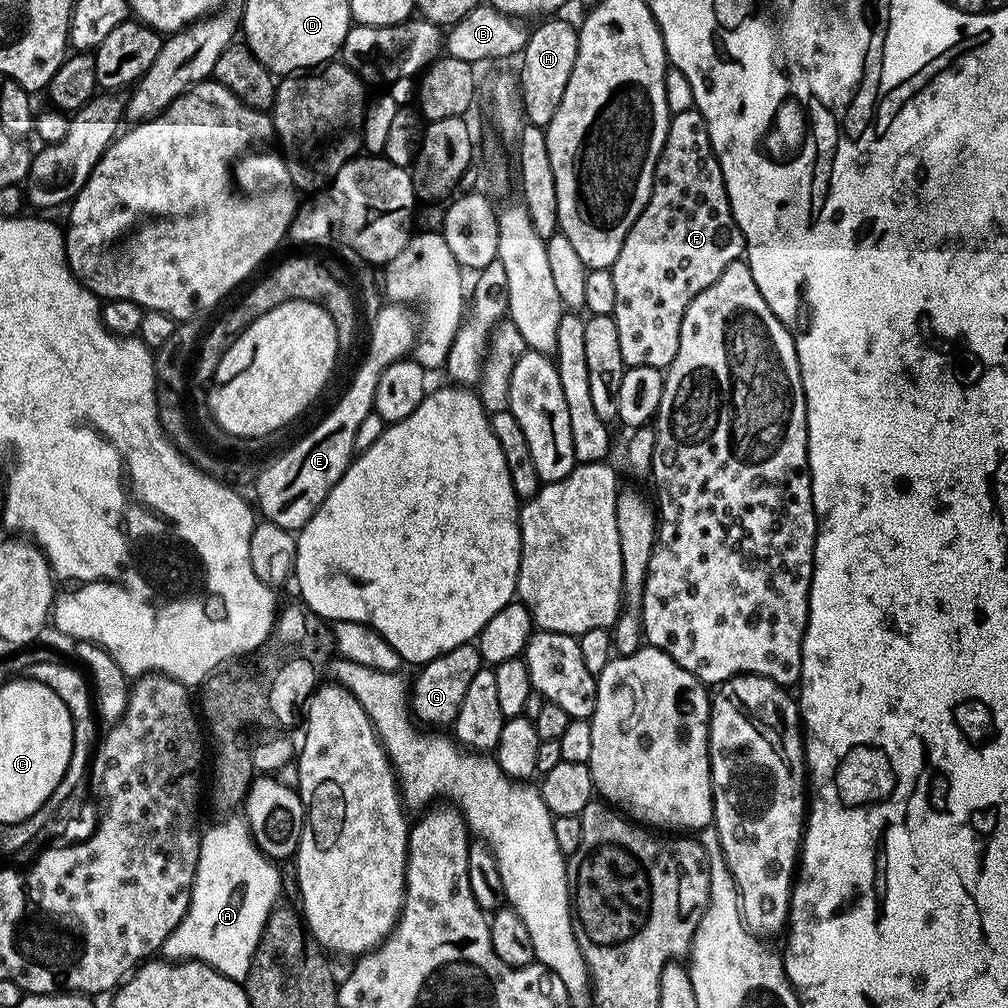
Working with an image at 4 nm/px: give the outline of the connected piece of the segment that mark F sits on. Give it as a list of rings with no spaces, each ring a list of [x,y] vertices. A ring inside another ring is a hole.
[[[695,106],[690,110],[682,110],[675,113],[668,122],[666,142],[664,143],[662,154],[656,163],[650,198],[646,202],[644,209],[638,214],[636,221],[630,226],[626,238],[622,242],[622,250],[618,250],[618,258],[612,263],[611,267],[612,277],[614,278],[614,310],[611,316],[618,326],[618,350],[622,354],[624,365],[628,368],[667,369],[668,364],[674,362],[674,354],[678,354],[680,327],[682,326],[684,311],[690,306],[690,302],[699,292],[706,290],[706,286],[710,286],[717,280],[722,274],[722,270],[726,270],[726,266],[730,266],[735,260],[741,259],[745,252],[744,232],[738,226],[738,222],[732,213],[732,207],[728,201],[728,187],[724,184],[724,172],[720,168],[720,159],[712,152],[712,143],[710,142],[710,134],[706,126],[706,118],[702,118],[702,114]]]

